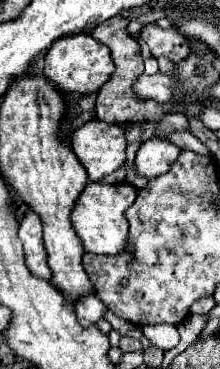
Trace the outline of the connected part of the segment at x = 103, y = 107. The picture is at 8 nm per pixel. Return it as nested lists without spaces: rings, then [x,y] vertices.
[[[117,16],[117,20],[107,20],[105,24],[99,24],[97,28],[93,28],[93,32],[91,32],[97,40],[101,40],[103,44],[109,46],[113,62],[115,62],[113,76],[97,92],[97,106],[95,106],[97,120],[103,120],[107,124],[117,124],[117,126],[121,126],[121,124],[135,124],[135,122],[141,122],[141,120],[161,122],[167,112],[159,106],[159,102],[155,102],[155,100],[141,100],[133,92],[133,84],[137,82],[137,76],[143,74],[143,56],[141,56],[139,42],[133,40],[127,34],[127,24],[129,24],[127,18]]]

